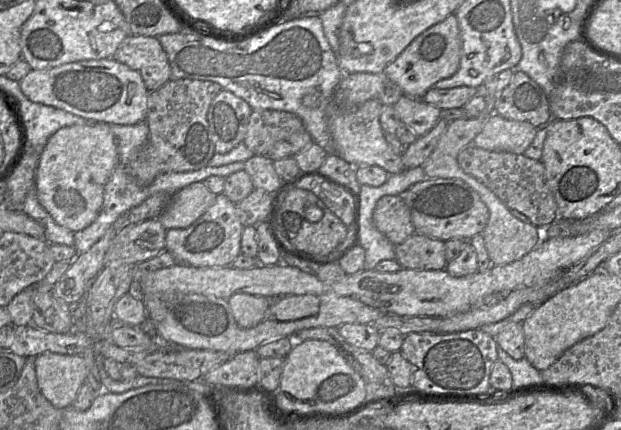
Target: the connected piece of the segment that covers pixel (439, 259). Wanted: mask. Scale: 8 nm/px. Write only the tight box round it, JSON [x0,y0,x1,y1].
[396,233,448,270]

